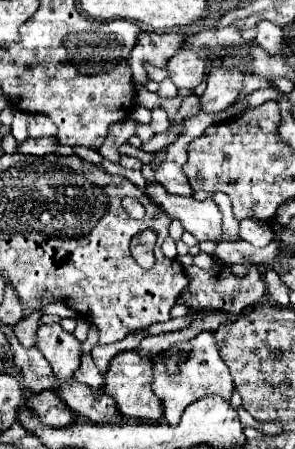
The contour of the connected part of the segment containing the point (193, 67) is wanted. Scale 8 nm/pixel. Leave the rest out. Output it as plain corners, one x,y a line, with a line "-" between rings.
182,49
178,55
174,55
168,63
168,69
150,69
150,79
160,83
164,79
170,79
178,89
188,87
194,89
204,81
204,67
208,57
204,51
192,51

